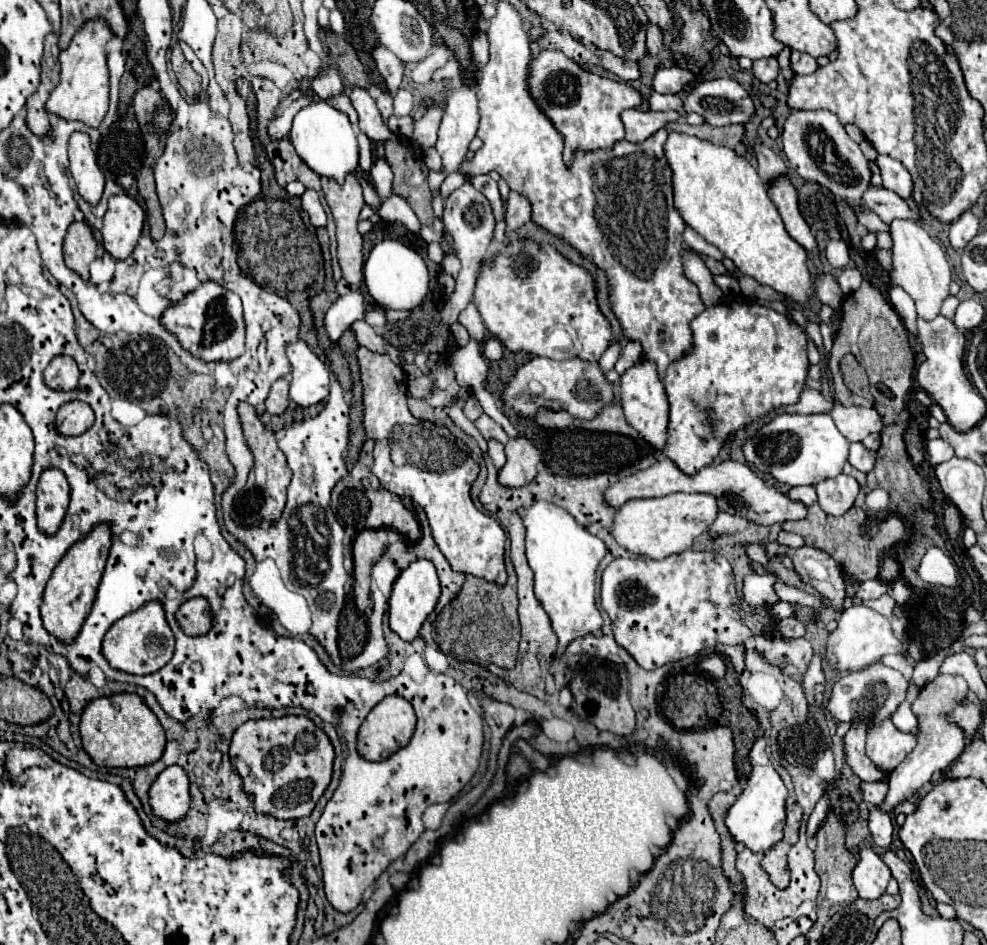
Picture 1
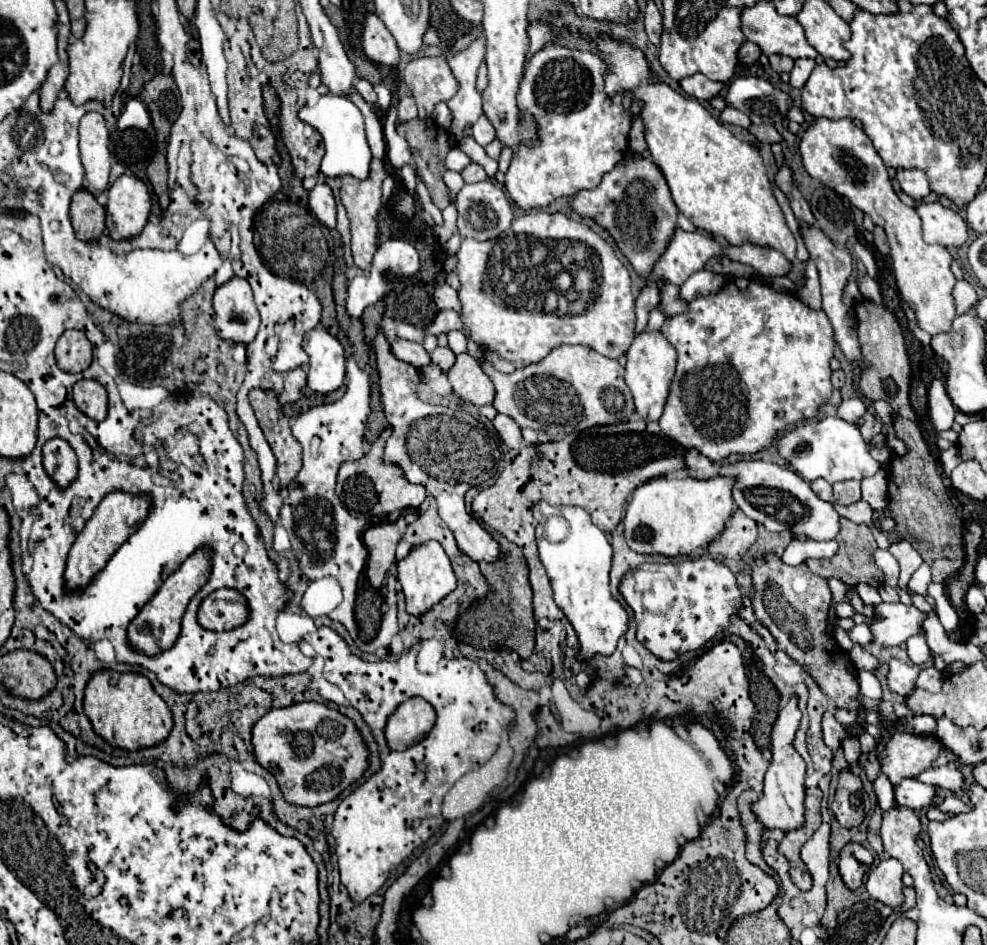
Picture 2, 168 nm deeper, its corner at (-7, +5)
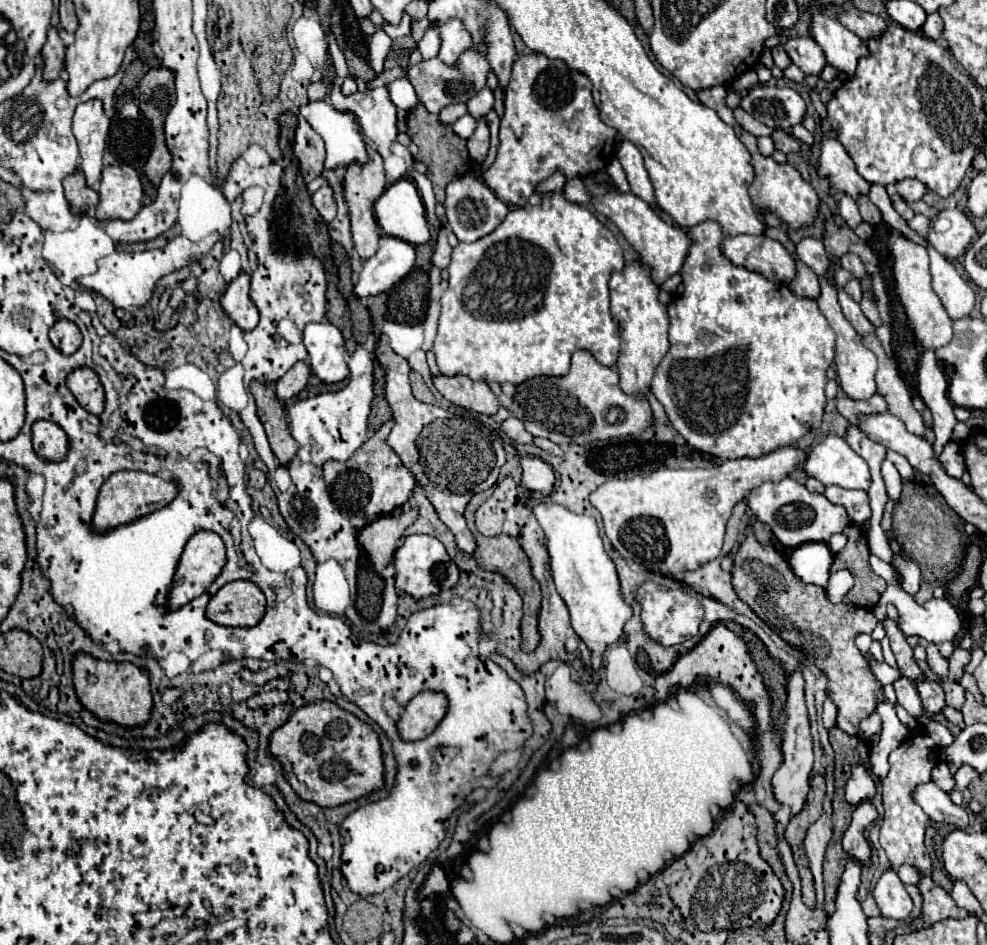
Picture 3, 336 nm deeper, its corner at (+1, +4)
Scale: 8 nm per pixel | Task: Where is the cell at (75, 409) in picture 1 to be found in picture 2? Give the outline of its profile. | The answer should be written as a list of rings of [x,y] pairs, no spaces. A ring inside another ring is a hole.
[[[79,380],[73,386],[73,400],[77,408],[93,420],[103,420],[107,416],[107,390],[95,380]]]

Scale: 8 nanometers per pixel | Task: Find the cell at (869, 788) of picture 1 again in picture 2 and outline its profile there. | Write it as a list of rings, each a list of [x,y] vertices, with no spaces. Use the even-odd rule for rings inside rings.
[[[907,778],[901,782],[901,786],[895,790],[895,800],[903,806],[921,810],[921,808],[929,808],[931,804],[937,804],[939,792],[935,786],[931,784],[923,784],[919,780]]]

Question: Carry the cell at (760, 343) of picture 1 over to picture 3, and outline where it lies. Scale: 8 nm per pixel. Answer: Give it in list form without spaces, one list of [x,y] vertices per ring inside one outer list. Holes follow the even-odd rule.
[[[701,223],[697,227],[693,227],[689,231],[691,239],[693,239],[693,247],[689,249],[689,255],[685,259],[683,265],[683,285],[685,291],[673,299],[673,303],[667,307],[669,313],[669,343],[671,349],[665,355],[665,359],[659,363],[653,383],[651,383],[651,393],[657,397],[657,401],[665,407],[665,413],[673,425],[673,429],[693,447],[699,449],[703,453],[715,455],[719,459],[737,459],[737,457],[761,457],[769,451],[775,451],[779,447],[785,447],[797,439],[801,439],[805,433],[819,429],[821,425],[821,417],[823,417],[823,409],[825,409],[825,393],[823,387],[827,383],[827,367],[833,363],[833,355],[835,355],[835,335],[833,329],[829,327],[827,319],[823,317],[823,313],[819,311],[815,299],[803,299],[797,297],[789,291],[787,285],[783,283],[773,283],[753,271],[747,271],[743,267],[735,267],[727,257],[723,257],[719,243],[723,239],[721,229],[717,227],[717,223]]]

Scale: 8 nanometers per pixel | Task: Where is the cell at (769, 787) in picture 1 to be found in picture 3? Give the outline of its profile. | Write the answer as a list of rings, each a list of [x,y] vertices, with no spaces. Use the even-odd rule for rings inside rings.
[[[795,671],[789,677],[787,683],[787,703],[785,703],[785,721],[781,725],[783,739],[781,739],[781,753],[783,761],[779,769],[775,771],[771,785],[773,785],[773,795],[781,805],[791,807],[791,815],[797,815],[807,799],[809,793],[809,777],[811,777],[811,767],[813,767],[813,743],[811,743],[811,733],[809,733],[809,719],[807,719],[807,709],[805,709],[805,697],[803,697],[803,675],[801,671]]]

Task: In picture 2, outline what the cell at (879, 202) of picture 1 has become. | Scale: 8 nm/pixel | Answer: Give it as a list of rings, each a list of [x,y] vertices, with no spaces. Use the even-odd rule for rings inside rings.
[[[919,202],[917,214],[923,222],[925,242],[941,244],[945,248],[959,248],[967,242],[969,228],[955,210],[945,208],[939,202],[931,202],[931,204]]]

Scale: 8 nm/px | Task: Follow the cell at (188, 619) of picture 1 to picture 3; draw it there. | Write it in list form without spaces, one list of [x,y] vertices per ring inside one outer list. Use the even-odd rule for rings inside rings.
[[[233,581],[223,585],[207,605],[207,619],[225,627],[253,627],[265,611],[265,595],[255,583]]]

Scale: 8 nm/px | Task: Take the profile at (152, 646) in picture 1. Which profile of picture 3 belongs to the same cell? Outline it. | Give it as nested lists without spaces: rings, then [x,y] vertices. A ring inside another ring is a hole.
[[[197,531],[185,545],[185,551],[179,559],[175,577],[173,577],[173,587],[167,593],[167,607],[169,609],[179,609],[187,605],[191,599],[199,597],[211,583],[213,579],[221,573],[221,567],[225,565],[225,545],[221,537],[213,531]]]

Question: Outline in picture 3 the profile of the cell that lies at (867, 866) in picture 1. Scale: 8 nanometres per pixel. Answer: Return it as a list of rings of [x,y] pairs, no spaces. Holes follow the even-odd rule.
[[[893,869],[883,871],[879,881],[873,887],[873,899],[879,905],[879,911],[883,917],[893,917],[893,919],[905,919],[911,913],[913,901],[907,895],[901,879]]]

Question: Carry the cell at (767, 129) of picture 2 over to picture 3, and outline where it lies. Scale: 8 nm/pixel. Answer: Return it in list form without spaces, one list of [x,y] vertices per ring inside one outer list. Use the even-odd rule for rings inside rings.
[[[777,129],[777,131],[773,131],[773,135],[771,135],[771,139],[773,139],[773,143],[775,143],[775,149],[777,151],[783,151],[783,153],[797,153],[799,151],[799,143],[797,143],[797,139],[793,137],[793,135],[787,135],[785,131],[781,131],[781,129]]]

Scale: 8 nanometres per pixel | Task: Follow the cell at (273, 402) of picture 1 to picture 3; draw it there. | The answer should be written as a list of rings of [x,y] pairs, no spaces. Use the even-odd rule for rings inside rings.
[[[303,361],[295,363],[295,365],[277,381],[277,387],[275,387],[277,399],[287,401],[287,399],[299,395],[299,391],[307,385],[309,375],[311,375],[311,371],[309,371],[309,367],[307,367]]]

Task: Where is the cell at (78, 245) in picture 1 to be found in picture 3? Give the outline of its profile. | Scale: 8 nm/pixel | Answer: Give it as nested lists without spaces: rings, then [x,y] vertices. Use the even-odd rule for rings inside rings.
[[[79,171],[65,177],[63,187],[65,187],[65,199],[69,201],[71,211],[75,215],[83,215],[87,207],[95,207],[99,203],[99,195],[91,187],[87,187],[85,177]]]

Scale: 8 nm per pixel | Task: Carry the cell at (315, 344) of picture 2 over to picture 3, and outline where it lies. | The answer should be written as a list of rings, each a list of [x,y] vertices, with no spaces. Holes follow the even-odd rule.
[[[309,323],[303,331],[311,371],[323,383],[337,383],[349,375],[341,331],[331,323]]]

